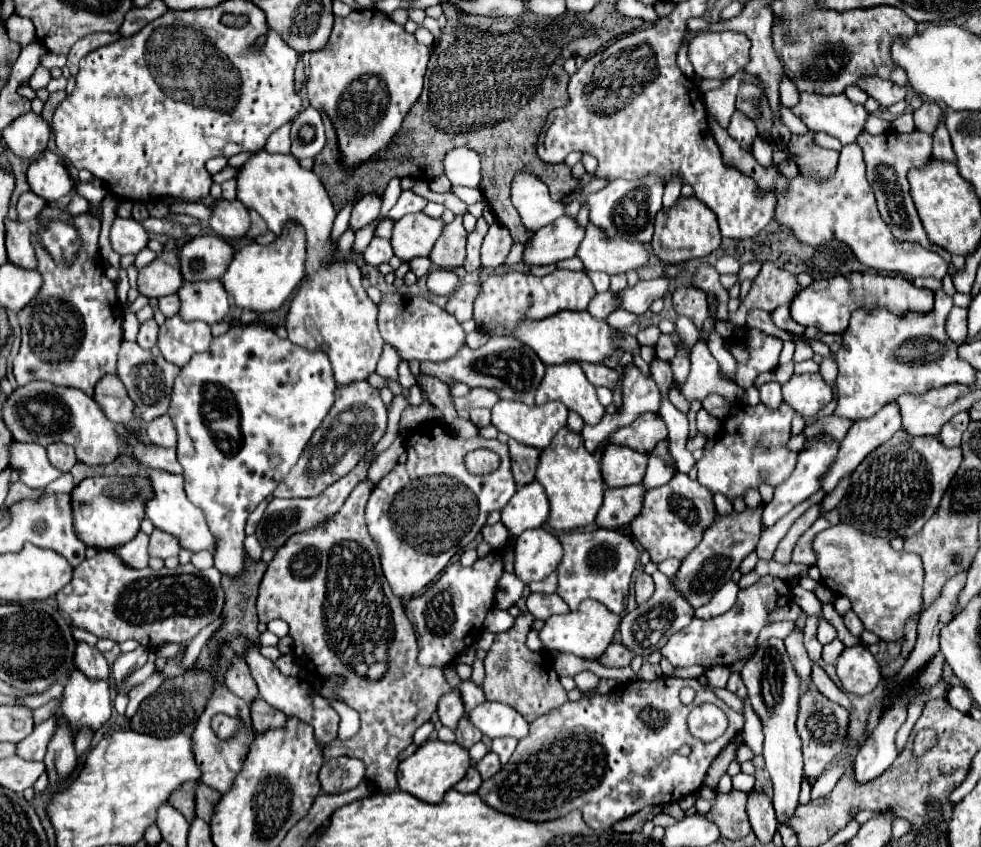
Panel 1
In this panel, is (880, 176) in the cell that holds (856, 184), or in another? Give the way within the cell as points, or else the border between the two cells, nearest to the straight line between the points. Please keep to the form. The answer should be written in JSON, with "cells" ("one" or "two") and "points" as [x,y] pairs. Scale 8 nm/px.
{"cells":"two","points":[[856,142],[863,151],[865,174],[872,188],[880,217],[898,241],[919,243],[921,245]]}

